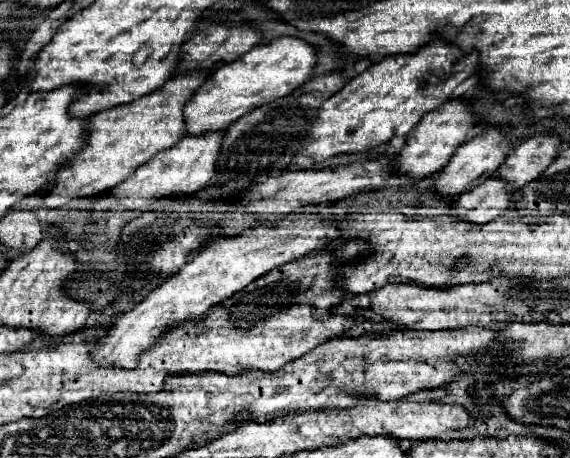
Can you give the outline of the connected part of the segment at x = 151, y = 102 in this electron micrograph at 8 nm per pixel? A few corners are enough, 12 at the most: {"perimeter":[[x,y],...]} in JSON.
{"perimeter":[[208,70],[94,114],[48,194],[98,196],[184,138]]}

